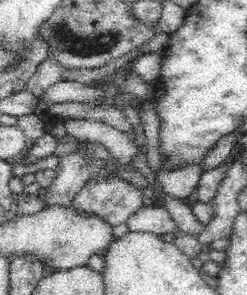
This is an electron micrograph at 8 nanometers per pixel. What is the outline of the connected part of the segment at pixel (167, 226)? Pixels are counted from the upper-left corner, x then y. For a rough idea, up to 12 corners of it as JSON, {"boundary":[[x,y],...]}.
{"boundary":[[162,206],[138,208],[128,229],[170,233],[177,228]]}

